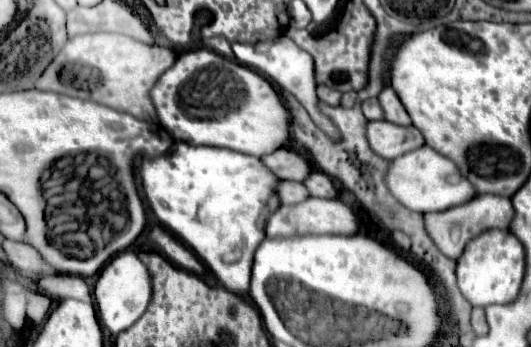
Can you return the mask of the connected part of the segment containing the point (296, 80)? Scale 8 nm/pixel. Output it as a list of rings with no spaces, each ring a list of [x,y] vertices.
[[[280,36],[280,38],[274,38],[274,40],[264,40],[264,42],[256,42],[256,44],[240,44],[240,42],[234,42],[232,44],[232,50],[234,50],[235,59],[240,64],[264,74],[268,80],[272,80],[274,84],[278,84],[284,92],[296,96],[296,100],[308,108],[310,116],[314,118],[314,122],[328,130],[328,134],[334,134],[334,126],[330,124],[330,120],[326,116],[322,116],[318,112],[318,98],[316,98],[316,82],[314,82],[314,74],[312,74],[312,56],[306,54],[302,48],[298,46],[290,46],[290,38],[286,36]]]

